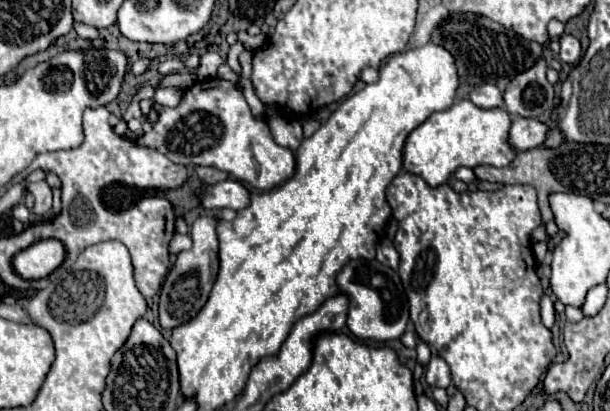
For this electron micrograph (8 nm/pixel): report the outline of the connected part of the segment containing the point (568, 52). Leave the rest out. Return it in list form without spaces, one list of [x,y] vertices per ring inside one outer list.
[[[563,35],[559,39],[559,43],[561,43],[561,51],[559,51],[561,61],[577,63],[579,57],[581,57],[581,43],[579,43],[579,39],[575,39],[573,35]]]

